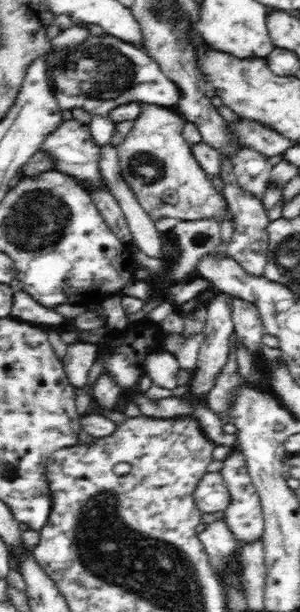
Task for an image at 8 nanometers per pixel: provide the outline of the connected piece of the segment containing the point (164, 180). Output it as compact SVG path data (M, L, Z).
M140 103L141 113L133 121L133 129L127 137L116 147L119 156L121 177L129 184L133 194L137 196L137 202L141 208L149 214L149 218L157 223L163 218L174 218L181 221L211 220L219 218L222 221L228 212L228 206L221 192L213 186L213 183L203 172L199 162L193 155L191 144L183 139L182 131L186 119L174 108Z

